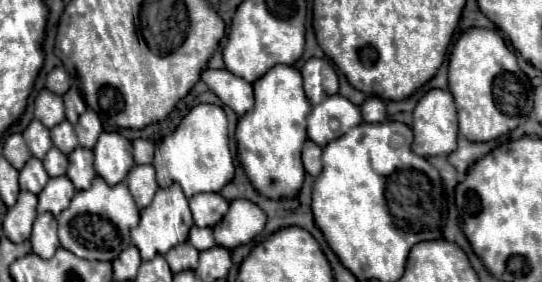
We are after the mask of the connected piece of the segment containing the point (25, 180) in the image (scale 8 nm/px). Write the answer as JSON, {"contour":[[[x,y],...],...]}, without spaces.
{"contour":[[[30,157],[30,161],[24,165],[24,169],[20,171],[20,189],[26,189],[34,195],[38,195],[48,181],[48,173],[42,167],[42,161],[36,157]]]}

